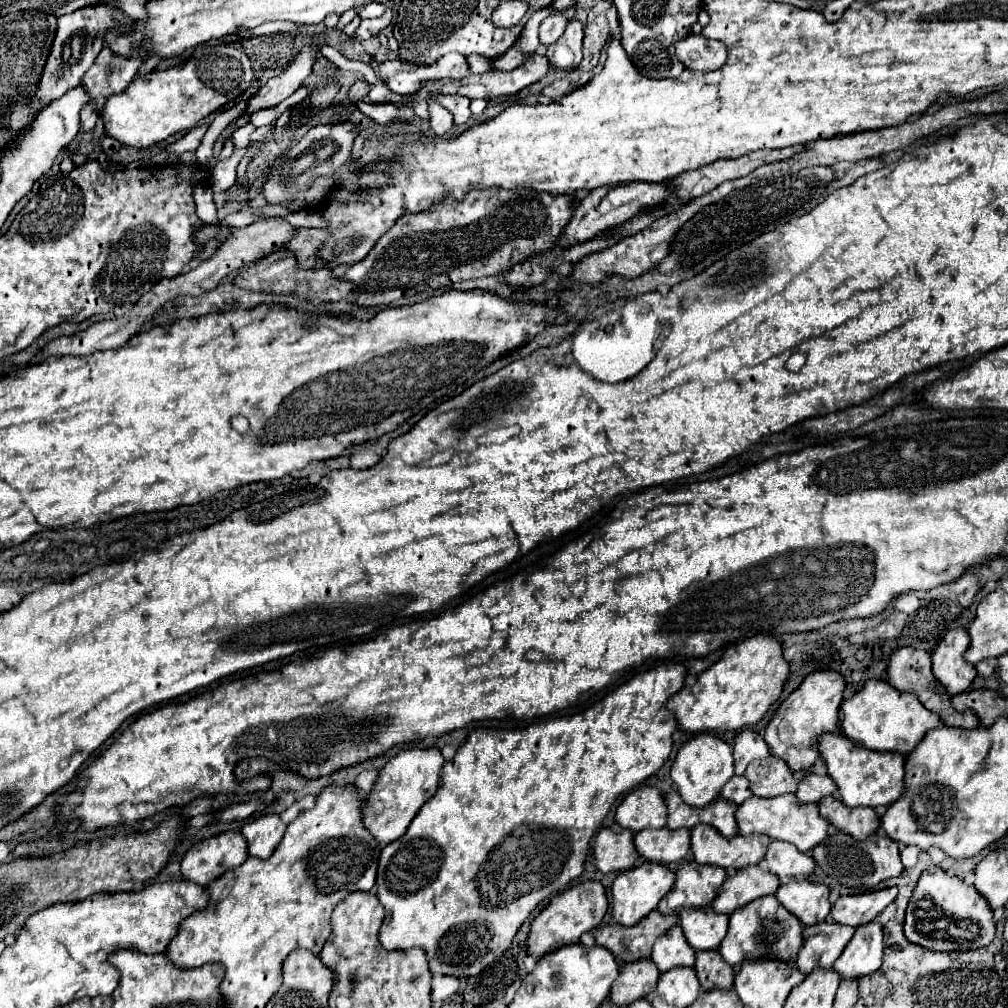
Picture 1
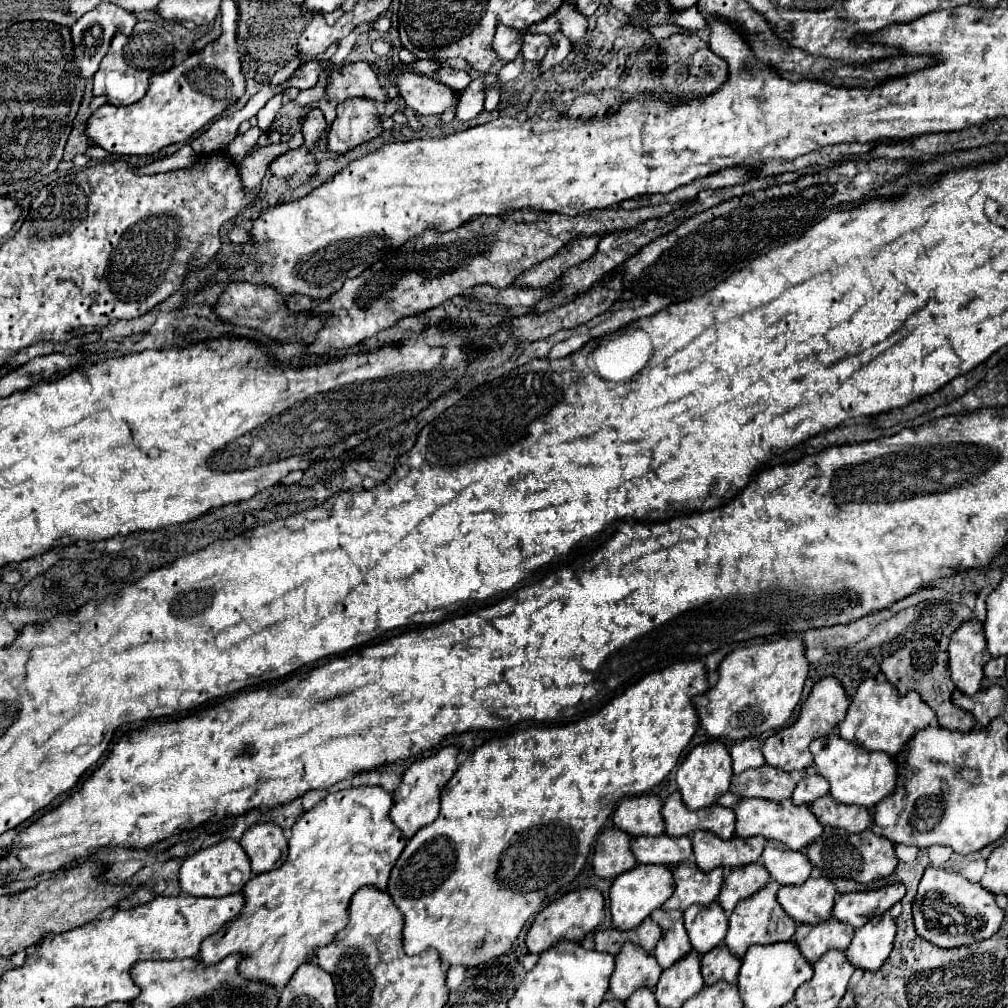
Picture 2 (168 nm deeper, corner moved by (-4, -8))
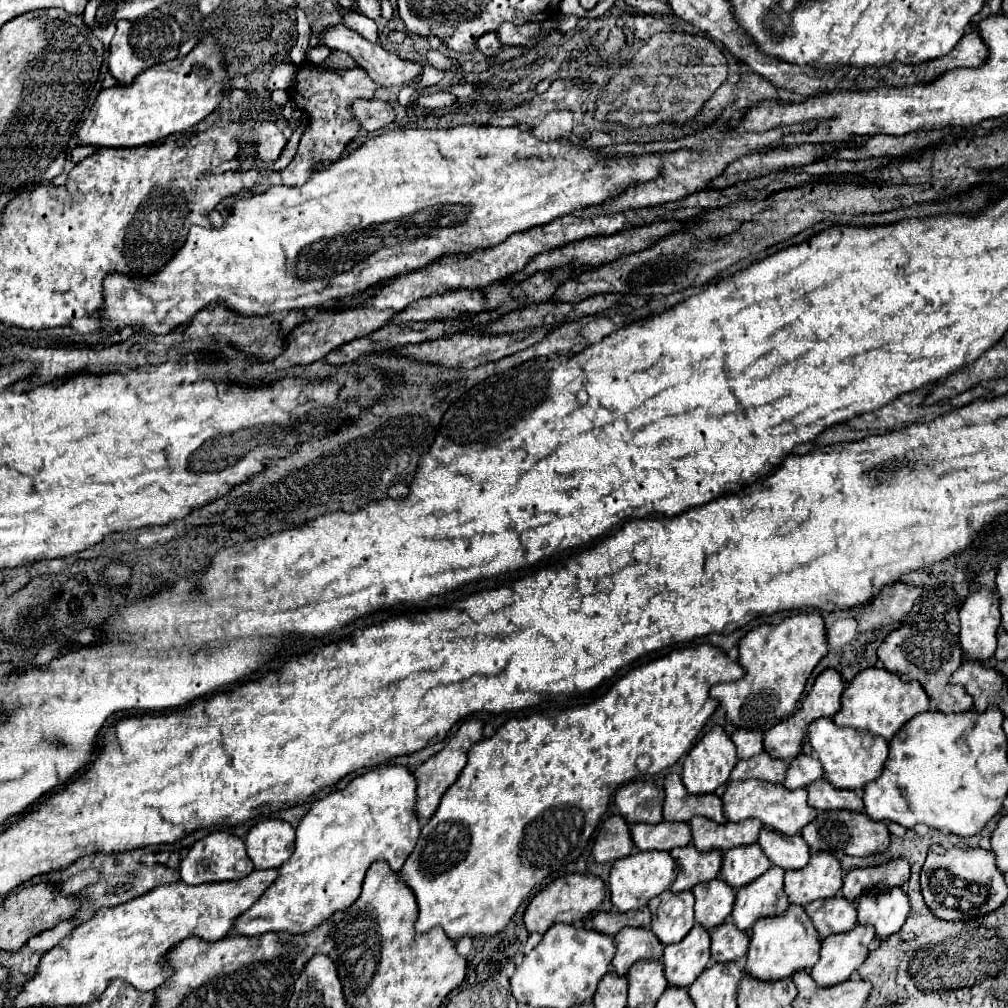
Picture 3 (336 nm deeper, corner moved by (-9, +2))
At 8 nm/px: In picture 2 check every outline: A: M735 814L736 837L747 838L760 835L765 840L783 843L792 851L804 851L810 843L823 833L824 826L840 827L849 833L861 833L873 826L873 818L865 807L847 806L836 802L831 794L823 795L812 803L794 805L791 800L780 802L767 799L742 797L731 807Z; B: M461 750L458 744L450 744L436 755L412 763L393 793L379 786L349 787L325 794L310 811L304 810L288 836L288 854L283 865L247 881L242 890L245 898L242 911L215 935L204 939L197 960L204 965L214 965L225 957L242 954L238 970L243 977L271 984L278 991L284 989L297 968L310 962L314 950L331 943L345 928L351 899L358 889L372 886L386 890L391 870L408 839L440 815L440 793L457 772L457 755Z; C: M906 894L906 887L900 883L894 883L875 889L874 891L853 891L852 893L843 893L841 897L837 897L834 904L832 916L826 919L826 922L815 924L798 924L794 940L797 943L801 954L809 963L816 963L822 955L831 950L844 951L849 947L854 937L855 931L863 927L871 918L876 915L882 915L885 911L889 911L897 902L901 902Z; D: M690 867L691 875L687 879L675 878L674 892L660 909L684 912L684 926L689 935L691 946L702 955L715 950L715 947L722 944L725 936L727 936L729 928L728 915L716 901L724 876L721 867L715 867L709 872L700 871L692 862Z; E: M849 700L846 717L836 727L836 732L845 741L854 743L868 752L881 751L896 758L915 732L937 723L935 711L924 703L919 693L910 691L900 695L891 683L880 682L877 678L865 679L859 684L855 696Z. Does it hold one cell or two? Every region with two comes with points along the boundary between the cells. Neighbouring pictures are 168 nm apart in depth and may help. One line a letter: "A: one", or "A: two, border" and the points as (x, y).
A: two, border (808, 804), (810, 812), (823, 826)
B: two, border (393, 793), (393, 804), (389, 811), (389, 816), (407, 840)
C: two, border (832, 916), (834, 915), (842, 922), (849, 923), (855, 930)
D: two, border (715, 901), (709, 905), (691, 905), (683, 911)
E: one

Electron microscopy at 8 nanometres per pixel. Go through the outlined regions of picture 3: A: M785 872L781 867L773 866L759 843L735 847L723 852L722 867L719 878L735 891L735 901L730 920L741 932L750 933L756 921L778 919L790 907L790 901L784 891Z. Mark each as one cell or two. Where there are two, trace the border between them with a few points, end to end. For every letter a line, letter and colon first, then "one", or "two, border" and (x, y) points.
A: two, border (772, 866), (753, 880), (736, 892)

